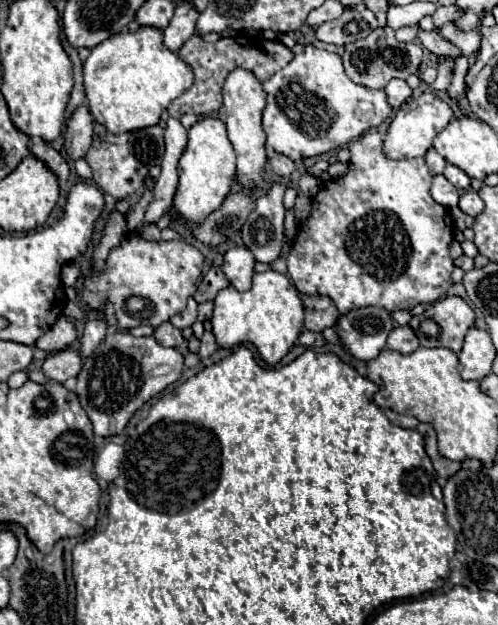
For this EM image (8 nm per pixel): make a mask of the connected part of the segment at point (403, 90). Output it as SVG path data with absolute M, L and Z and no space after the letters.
M391 80L391 82L387 84L385 92L387 92L389 104L391 104L393 108L399 108L401 104L405 104L405 102L409 100L409 96L411 96L413 90L407 86L405 80Z

